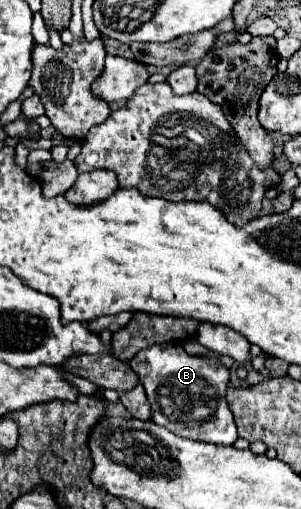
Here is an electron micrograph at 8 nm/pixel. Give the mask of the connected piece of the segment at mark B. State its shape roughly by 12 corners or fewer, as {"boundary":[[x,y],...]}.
{"boundary":[[141,349],[129,365],[153,423],[193,441],[239,439],[215,351]]}

